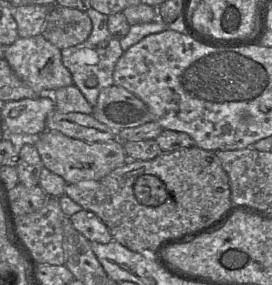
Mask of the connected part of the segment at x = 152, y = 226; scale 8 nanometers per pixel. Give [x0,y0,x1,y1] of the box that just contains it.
[65,146,232,254]

